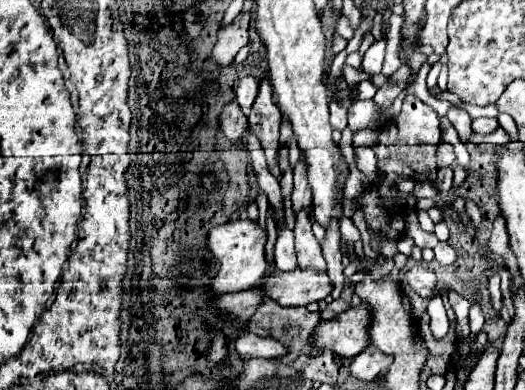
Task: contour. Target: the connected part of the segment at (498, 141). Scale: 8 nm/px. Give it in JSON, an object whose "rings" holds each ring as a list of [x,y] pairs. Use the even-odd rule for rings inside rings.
{"rings":[[[497,128],[495,132],[491,132],[489,136],[485,136],[481,142],[489,142],[489,144],[493,144],[493,146],[501,146],[501,144],[505,144],[509,140],[509,134],[503,130],[503,128]]]}

